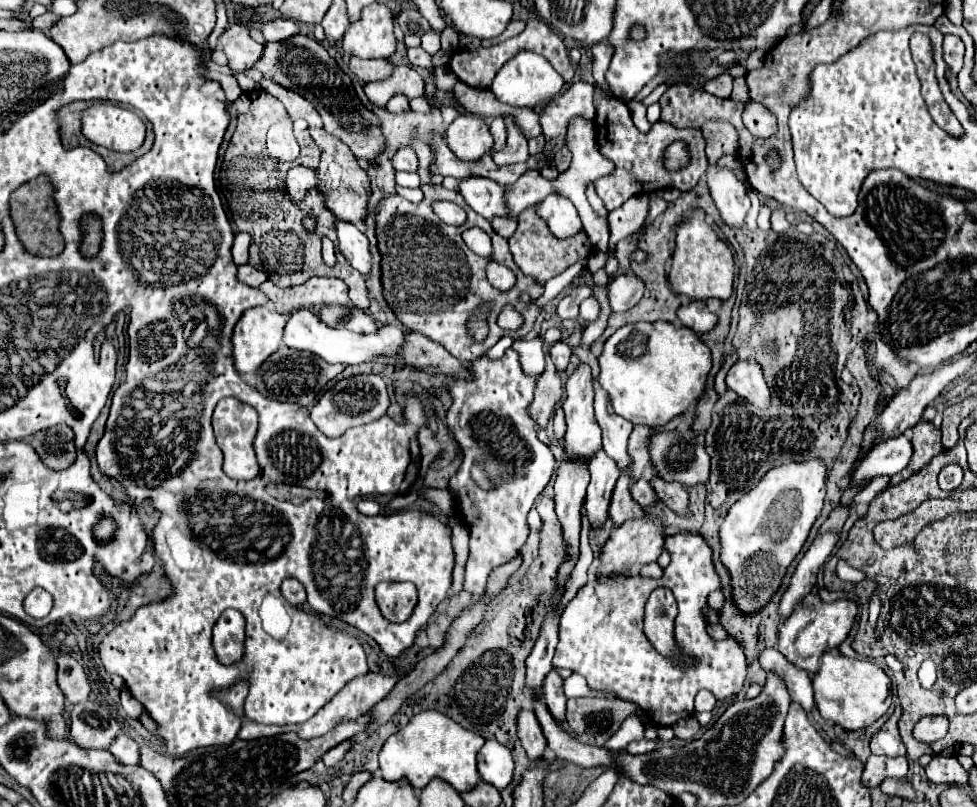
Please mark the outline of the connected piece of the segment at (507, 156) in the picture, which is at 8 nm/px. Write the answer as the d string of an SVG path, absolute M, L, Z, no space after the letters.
M506 115L504 123L506 123L506 131L508 131L508 143L502 151L492 155L494 163L496 165L510 165L510 163L526 161L528 159L528 143L522 133L522 127L518 125L518 121L512 115Z

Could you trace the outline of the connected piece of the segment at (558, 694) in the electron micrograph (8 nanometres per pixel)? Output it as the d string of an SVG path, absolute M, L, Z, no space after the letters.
M552 669L544 683L542 683L542 691L544 691L544 701L550 707L554 719L558 719L560 723L564 723L564 713L566 713L566 695L564 695L564 687L562 687L562 677L558 675L556 669Z

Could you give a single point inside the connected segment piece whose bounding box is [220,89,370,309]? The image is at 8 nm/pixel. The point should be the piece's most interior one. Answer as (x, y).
(252, 183)

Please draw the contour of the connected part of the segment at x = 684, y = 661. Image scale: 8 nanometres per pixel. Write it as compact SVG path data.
M666 587L657 588L650 594L645 606L644 633L658 653L662 653L682 671L688 671L696 667L696 661L690 655L678 651L674 637L677 613L677 603L671 590Z

